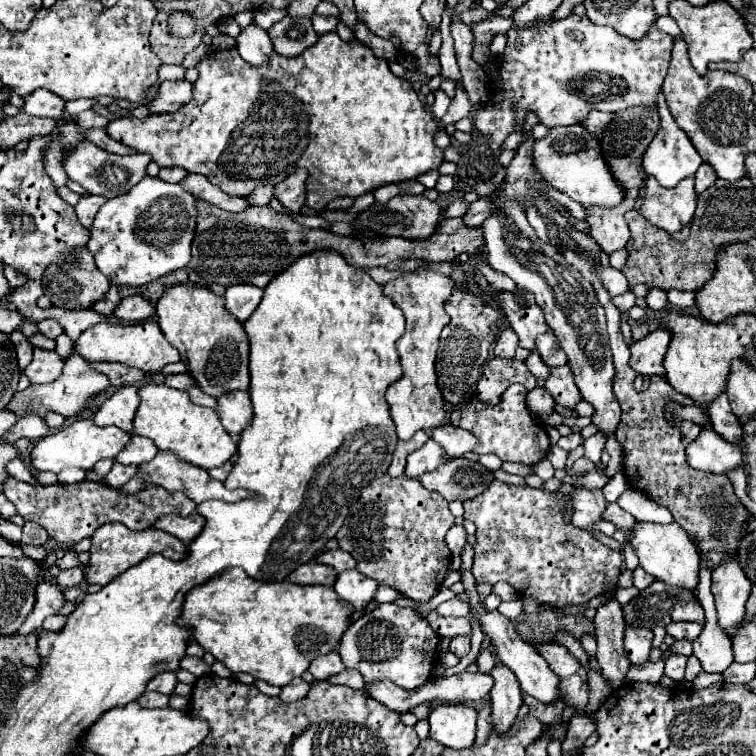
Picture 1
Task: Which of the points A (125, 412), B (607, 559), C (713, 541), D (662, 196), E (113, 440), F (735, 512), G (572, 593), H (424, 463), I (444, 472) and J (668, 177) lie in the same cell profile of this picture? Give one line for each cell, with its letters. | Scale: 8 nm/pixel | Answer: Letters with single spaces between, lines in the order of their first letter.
A
B G
C F
D
E
H
I
J

